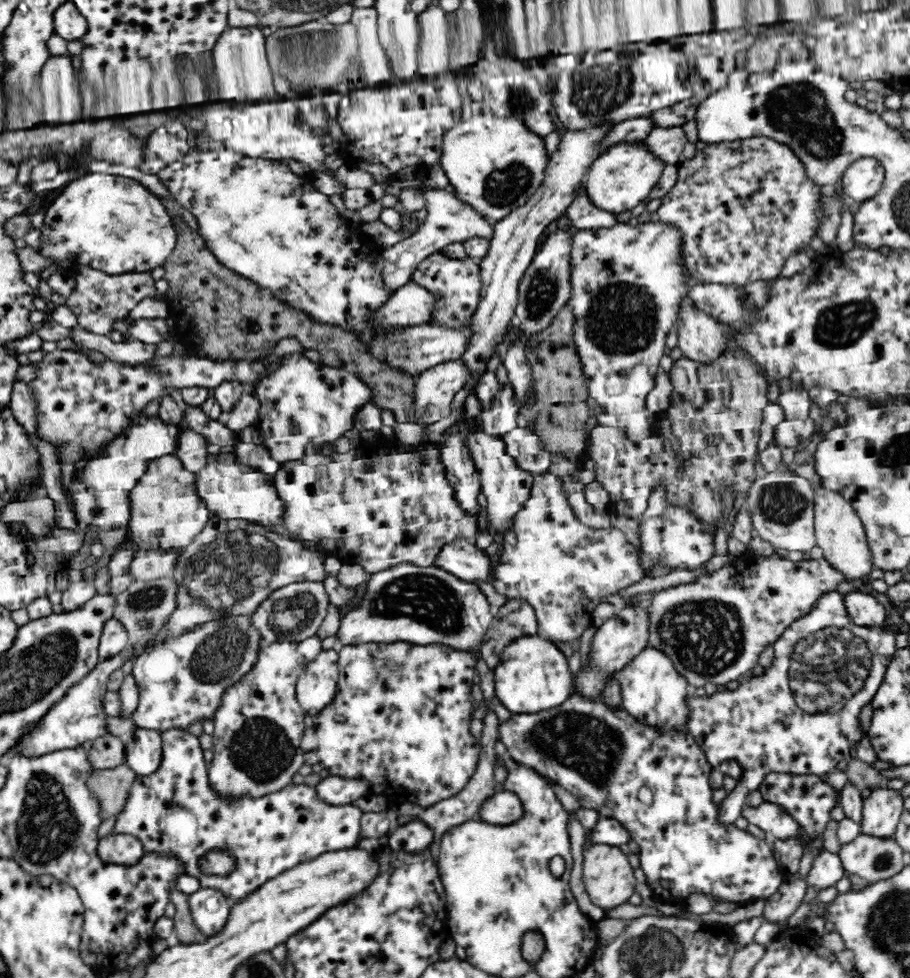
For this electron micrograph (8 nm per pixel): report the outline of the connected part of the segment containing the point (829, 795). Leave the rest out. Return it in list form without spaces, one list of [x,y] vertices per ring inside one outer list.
[[[771,772],[764,777],[759,790],[764,801],[779,804],[796,822],[802,825],[804,837],[817,838],[823,834],[830,810],[839,805],[838,791],[824,782],[820,775],[789,775]]]

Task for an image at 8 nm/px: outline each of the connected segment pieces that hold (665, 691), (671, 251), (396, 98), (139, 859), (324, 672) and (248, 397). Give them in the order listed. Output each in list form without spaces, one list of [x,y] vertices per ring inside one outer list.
[[[652,647],[644,648],[620,672],[617,672],[615,677],[620,682],[621,706],[636,720],[661,730],[687,728],[686,700],[687,692],[691,689],[687,681],[676,672],[672,660],[664,652]]]
[[[656,219],[643,224],[630,226],[628,223],[618,223],[609,229],[579,230],[573,234],[570,252],[570,298],[567,301],[573,310],[575,323],[573,324],[574,342],[583,364],[583,371],[587,378],[587,389],[589,396],[594,398],[604,413],[628,414],[630,412],[640,412],[646,409],[646,396],[654,388],[654,376],[660,369],[658,362],[664,355],[666,336],[670,328],[674,326],[680,310],[682,298],[688,294],[689,278],[684,269],[684,261],[680,258],[680,233],[674,225],[662,223]]]
[[[442,74],[442,78],[434,78],[432,82],[410,82],[384,90],[354,90],[342,96],[337,123],[346,142],[342,148],[344,155],[354,168],[370,173],[376,182],[384,182],[390,174],[396,174],[407,166],[434,166],[436,162],[440,162],[444,134],[461,120],[461,86],[466,88],[466,84],[462,84],[462,80],[458,80],[456,76]]]
[[[111,834],[101,838],[96,852],[106,864],[132,866],[143,863],[144,859],[142,843],[128,834]]]
[[[337,648],[320,652],[306,665],[296,684],[296,695],[308,714],[318,714],[336,697],[339,677]]]
[[[254,391],[244,392],[234,404],[234,408],[226,414],[228,418],[224,426],[227,426],[232,433],[242,435],[246,429],[257,426],[259,408],[260,401],[254,395]]]

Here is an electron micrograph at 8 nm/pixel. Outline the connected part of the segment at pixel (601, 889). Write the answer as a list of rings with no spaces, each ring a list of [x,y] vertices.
[[[603,844],[592,845],[583,853],[582,879],[585,891],[590,900],[604,910],[626,903],[636,892],[636,878],[626,855],[626,850],[621,846]]]

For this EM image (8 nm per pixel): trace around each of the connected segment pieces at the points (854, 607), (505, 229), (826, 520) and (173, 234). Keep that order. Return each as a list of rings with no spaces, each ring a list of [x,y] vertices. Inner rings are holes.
[[[869,588],[859,589],[842,595],[849,618],[860,627],[882,627],[886,610]]]
[[[606,126],[594,128],[594,130],[584,129],[584,132],[570,132],[566,130],[566,134],[562,136],[558,150],[549,158],[539,189],[532,194],[523,206],[516,208],[511,214],[508,214],[508,217],[494,223],[494,236],[489,240],[489,251],[479,262],[481,270],[481,297],[476,312],[472,316],[471,325],[473,333],[468,345],[468,352],[461,357],[462,361],[469,368],[470,376],[474,376],[476,372],[485,370],[486,363],[491,360],[490,354],[493,351],[494,344],[500,344],[504,340],[506,326],[514,320],[514,310],[516,310],[516,304],[518,304],[518,286],[522,280],[522,276],[524,276],[524,272],[530,266],[541,242],[548,233],[547,227],[567,213],[566,211],[573,201],[572,192],[576,190],[578,184],[586,177],[594,158],[598,158],[601,150],[600,140],[604,138],[604,134],[608,130],[610,128],[606,128]]]
[[[823,486],[815,489],[815,539],[816,546],[824,551],[824,559],[840,572],[844,579],[866,581],[874,569],[872,551],[861,518],[840,493],[825,489]]]
[[[86,174],[86,176],[78,176],[73,179],[74,182],[68,182],[68,186],[62,187],[58,194],[60,196],[56,197],[56,200],[52,201],[52,204],[46,208],[44,223],[41,227],[37,228],[40,235],[40,244],[38,244],[38,253],[40,255],[48,258],[50,261],[50,266],[38,270],[36,275],[40,277],[40,280],[48,280],[48,277],[52,275],[60,275],[68,279],[68,282],[72,283],[77,277],[78,271],[81,269],[81,266],[89,266],[94,270],[100,270],[106,274],[117,275],[117,274],[126,274],[131,271],[136,271],[137,273],[149,272],[153,268],[162,267],[164,262],[167,261],[167,258],[172,254],[172,251],[175,249],[177,244],[177,232],[176,224],[173,221],[173,218],[168,215],[166,208],[162,206],[162,202],[150,194],[142,184],[138,184],[136,180],[132,178],[126,178],[124,176],[110,176],[110,174]]]

